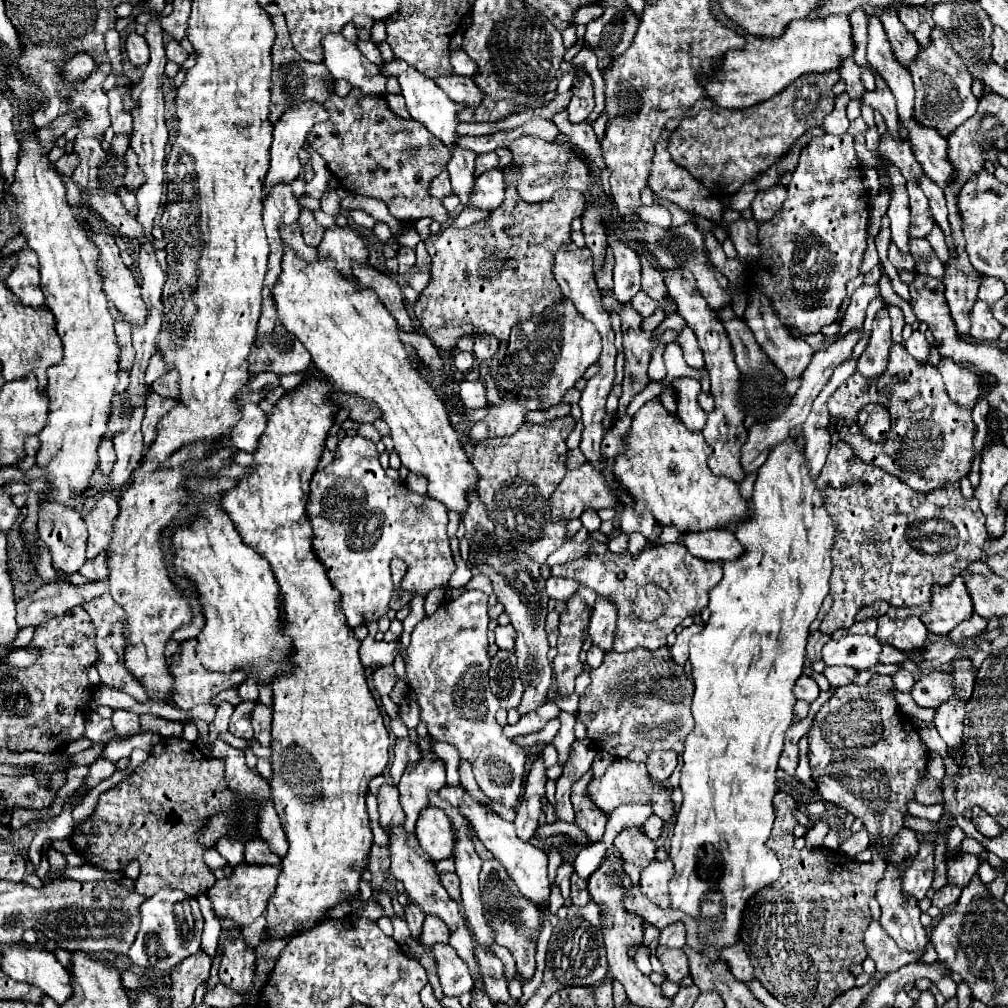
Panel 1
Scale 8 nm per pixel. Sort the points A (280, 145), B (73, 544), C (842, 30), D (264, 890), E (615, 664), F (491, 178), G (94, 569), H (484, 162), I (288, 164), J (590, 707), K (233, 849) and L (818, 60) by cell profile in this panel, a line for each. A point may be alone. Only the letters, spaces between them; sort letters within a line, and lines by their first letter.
A I
B
C L
D
E J
F
G
H
K

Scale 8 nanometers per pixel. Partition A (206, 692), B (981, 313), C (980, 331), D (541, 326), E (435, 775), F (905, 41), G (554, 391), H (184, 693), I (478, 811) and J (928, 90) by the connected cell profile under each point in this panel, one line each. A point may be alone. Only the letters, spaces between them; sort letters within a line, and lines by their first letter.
A H
B C
D G
E
F
I
J

